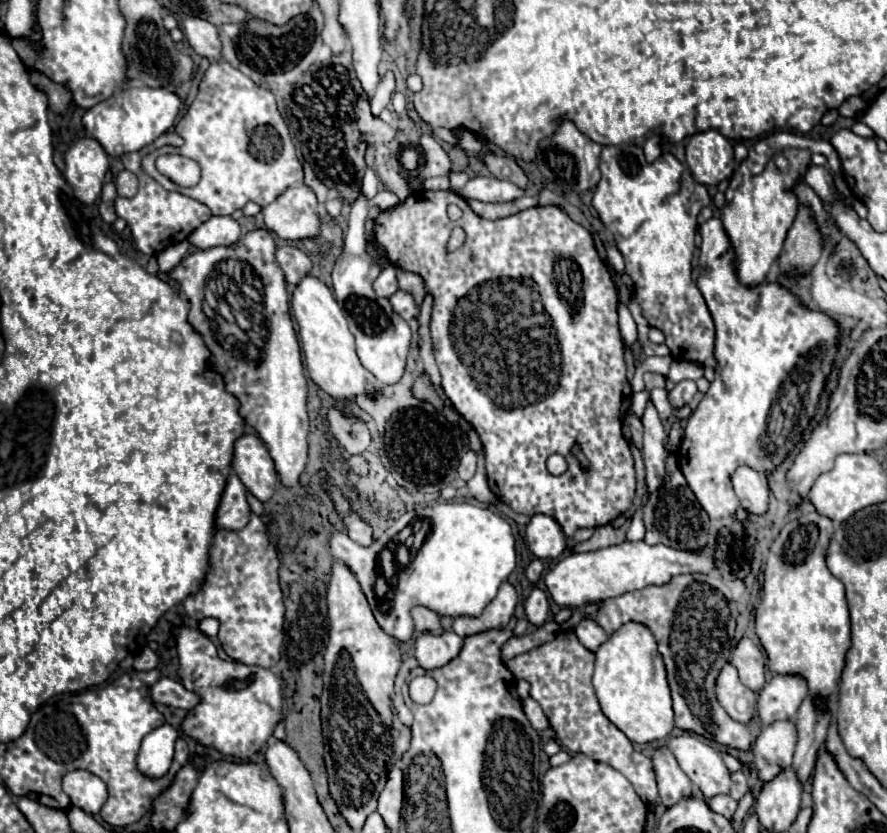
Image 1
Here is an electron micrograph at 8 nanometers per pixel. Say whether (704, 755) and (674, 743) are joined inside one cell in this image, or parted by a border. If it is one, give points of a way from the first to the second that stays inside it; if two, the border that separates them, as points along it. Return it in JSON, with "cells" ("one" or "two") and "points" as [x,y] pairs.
{"cells":"one","points":[[689,753]]}

